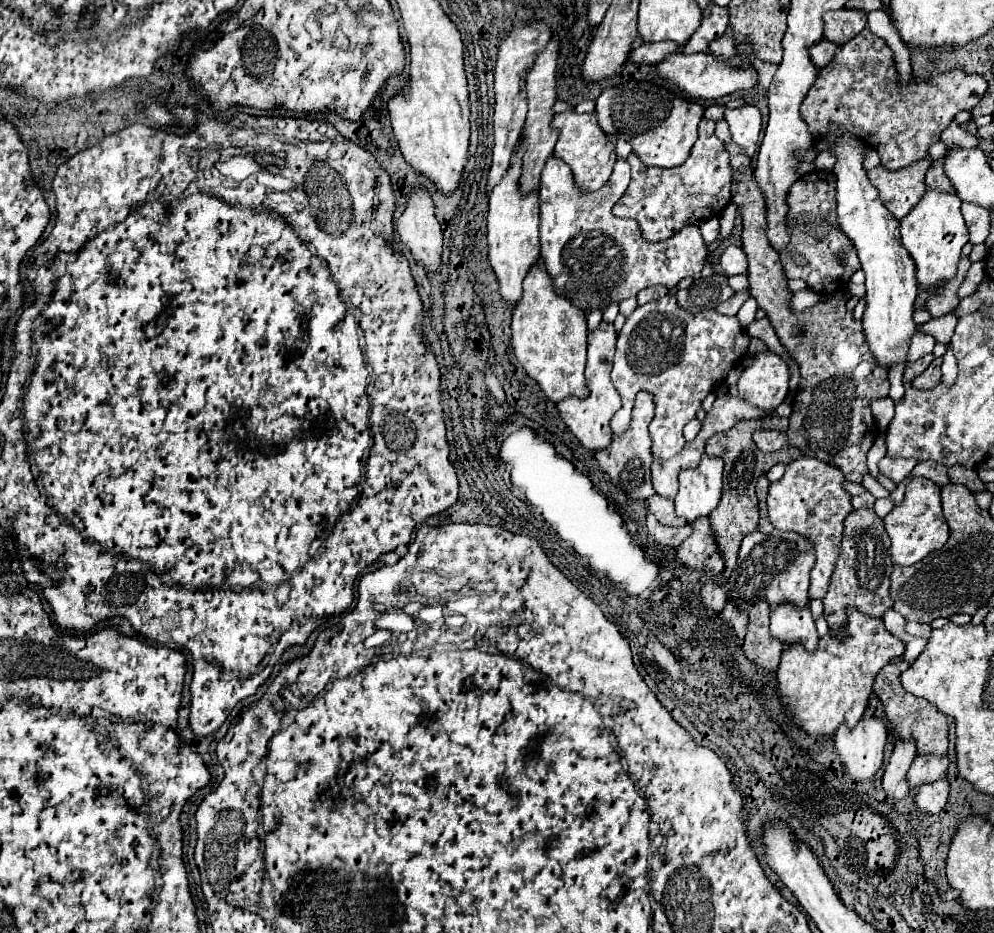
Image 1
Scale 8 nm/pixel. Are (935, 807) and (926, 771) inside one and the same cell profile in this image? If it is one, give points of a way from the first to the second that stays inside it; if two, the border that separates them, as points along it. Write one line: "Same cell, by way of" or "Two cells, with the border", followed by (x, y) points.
Two cells, with the border (913, 799), (915, 798), (917, 789), (919, 788), (920, 784), (933, 783), (933, 781), (945, 778), (947, 776)

